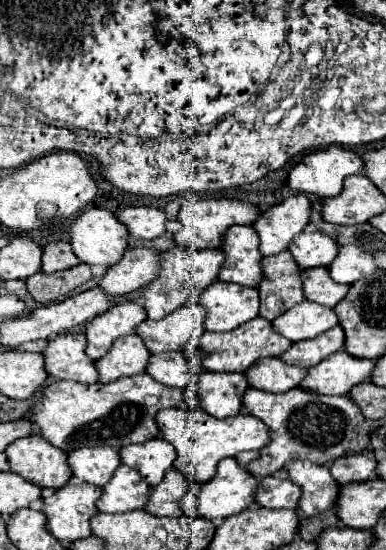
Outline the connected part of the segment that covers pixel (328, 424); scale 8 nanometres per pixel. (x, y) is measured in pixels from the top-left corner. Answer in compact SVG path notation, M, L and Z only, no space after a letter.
M250 387L242 397L250 415L262 419L270 431L272 441L260 451L260 457L248 465L248 471L258 477L270 477L284 469L288 461L306 459L318 465L328 465L342 455L356 455L370 447L370 433L364 429L366 417L358 403L348 395L318 395L302 387L294 387L286 393L268 393Z

